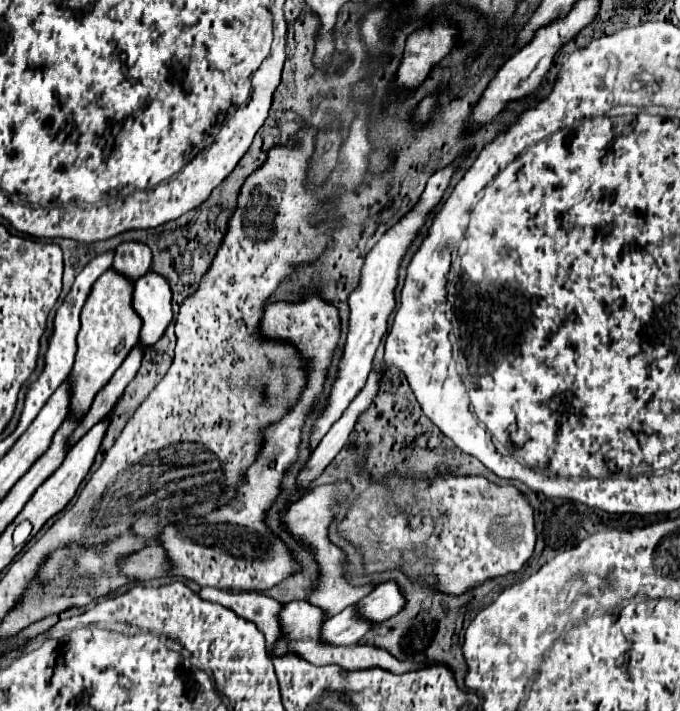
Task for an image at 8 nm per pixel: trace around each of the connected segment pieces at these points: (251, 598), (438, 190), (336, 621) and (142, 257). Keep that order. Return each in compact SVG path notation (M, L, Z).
M203 587L199 591L199 597L203 601L219 603L231 611L235 611L239 617L251 621L257 625L257 629L265 635L267 647L275 645L279 639L279 605L275 599L255 593L255 591L225 591L225 589L215 589L215 587Z
M445 167L441 171L437 171L435 175L431 175L431 179L427 181L427 187L421 195L421 201L417 203L417 207L407 213L395 227L391 227L381 241L367 253L365 257L365 267L363 267L363 275L361 275L361 283L359 287L351 293L349 297L349 329L347 329L347 341L343 347L343 355L339 361L339 369L337 369L337 379L331 387L331 395L329 395L329 403L325 407L325 411L321 413L321 417L317 417L317 421L313 423L311 429L311 437L309 437L309 447L315 449L319 445L319 441L325 437L325 433L331 429L331 425L343 415L343 411L349 407L349 403L359 395L359 391L363 389L369 371L371 371L371 361L375 355L375 349L381 341L381 337L387 331L387 317L395 307L395 287L397 287L397 271L399 271L399 263L403 259L403 255L407 253L411 241L415 239L415 235L419 235L427 213L441 201L451 175L453 175L455 167Z
M347 607L321 625L319 641L327 643L327 645L337 645L337 647L353 645L355 641L359 641L363 637L363 633L367 633L369 627L373 627L373 625L367 625L367 621L355 617L355 609Z
M121 243L115 249L115 259L111 269L127 277L129 281L137 281L143 277L151 267L151 249L145 243Z

